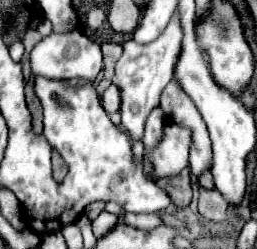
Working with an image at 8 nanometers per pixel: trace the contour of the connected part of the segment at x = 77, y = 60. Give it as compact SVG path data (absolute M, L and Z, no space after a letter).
M73 31L73 33L65 33L65 35L49 35L45 39L41 39L29 53L29 63L31 63L31 71L33 75L43 75L43 77L61 77L61 79L69 79L69 77L83 77L83 79L95 79L97 73L101 71L103 63L101 63L101 47L97 45L97 41L89 39L85 33L81 31Z

